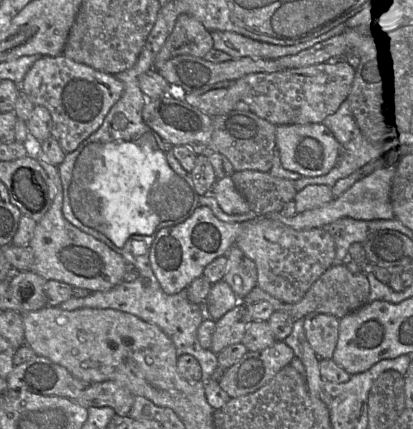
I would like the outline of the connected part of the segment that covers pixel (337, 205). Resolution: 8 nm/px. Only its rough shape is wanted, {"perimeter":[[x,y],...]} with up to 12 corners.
{"perimeter":[[391,161],[377,162],[343,194],[321,207],[272,218],[295,230],[343,217],[395,219]]}

